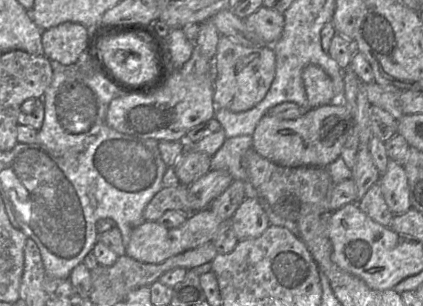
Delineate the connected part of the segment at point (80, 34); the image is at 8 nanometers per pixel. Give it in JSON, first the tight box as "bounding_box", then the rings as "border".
{"bounding_box":[42,22,88,65],"border":[[[65,22],[42,31],[44,56],[62,65],[74,65],[84,58],[88,29]]]}

